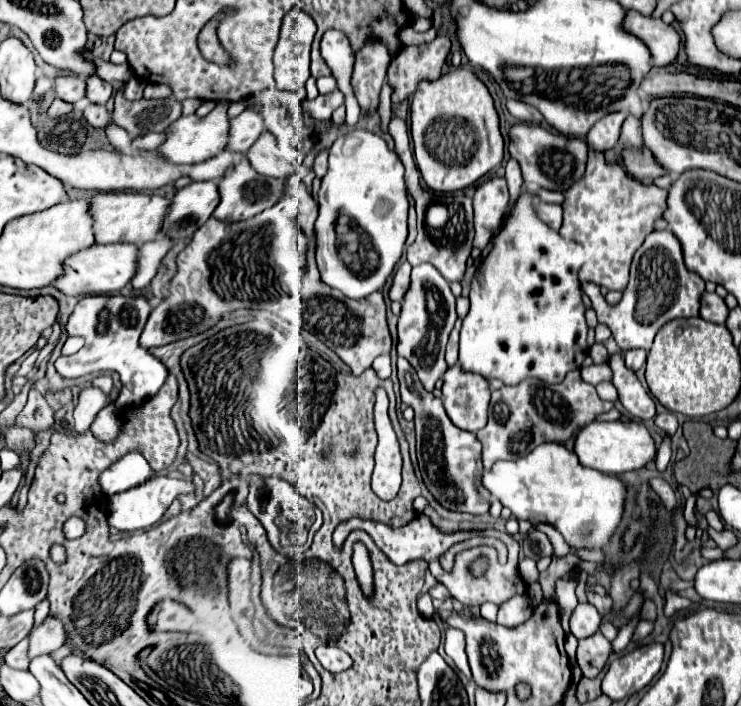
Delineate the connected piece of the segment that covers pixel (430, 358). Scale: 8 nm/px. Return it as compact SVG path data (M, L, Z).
M424 262L412 268L412 284L404 296L402 312L398 320L398 356L404 356L416 370L422 386L432 392L436 380L446 372L448 364L444 360L444 350L448 336L458 318L456 298L450 292L444 276L430 264Z

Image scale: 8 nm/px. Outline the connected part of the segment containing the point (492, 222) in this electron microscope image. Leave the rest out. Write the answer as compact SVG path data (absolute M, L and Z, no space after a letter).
M492 176L474 194L474 246L484 250L500 226L508 204L508 186L504 176Z

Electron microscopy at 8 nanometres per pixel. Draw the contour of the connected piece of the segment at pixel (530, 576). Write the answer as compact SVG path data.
M524 558L524 560L520 562L520 574L522 574L522 578L526 580L526 584L536 582L538 576L540 576L540 572L538 572L538 568L536 568L536 562L530 560L530 558Z

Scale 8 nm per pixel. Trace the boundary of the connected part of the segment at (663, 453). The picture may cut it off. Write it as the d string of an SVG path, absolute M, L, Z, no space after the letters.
M665 435L655 458L655 465L659 471L662 472L666 470L670 462L671 454L671 437L669 435Z

